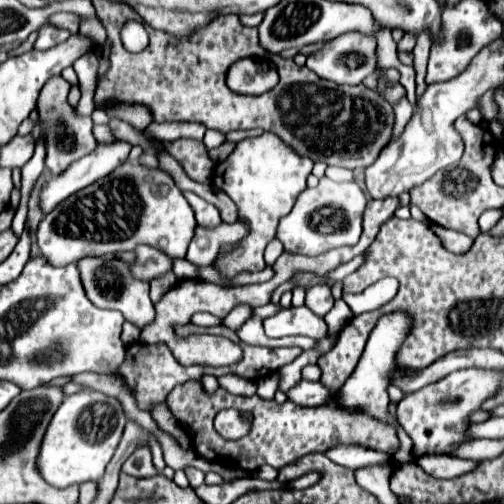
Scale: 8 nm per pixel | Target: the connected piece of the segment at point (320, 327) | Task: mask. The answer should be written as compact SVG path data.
M288 307L278 315L264 319L264 333L268 337L284 335L306 335L312 339L326 337L326 323L320 315L312 313L308 307Z

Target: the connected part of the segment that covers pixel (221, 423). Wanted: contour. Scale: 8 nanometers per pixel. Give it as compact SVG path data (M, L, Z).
M234 408L221 410L214 419L214 427L226 439L240 439L250 429L250 425L240 417L240 412Z

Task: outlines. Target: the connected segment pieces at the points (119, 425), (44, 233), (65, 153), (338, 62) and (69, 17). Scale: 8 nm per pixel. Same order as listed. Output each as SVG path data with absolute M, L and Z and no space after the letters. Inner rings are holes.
M78 391L64 397L40 447L38 469L42 477L54 487L80 485L86 481L100 481L108 461L112 459L126 425L122 405L100 391Z
M122 163L116 171L102 177L100 181L88 185L80 193L74 193L66 201L62 201L52 213L48 213L38 229L36 229L36 243L42 251L42 257L52 267L70 265L82 257L110 257L122 251L132 251L134 247L146 243L156 249L162 249L168 257L184 257L188 243L194 237L196 219L190 203L184 199L182 191L174 183L172 177L164 169L148 169L140 163Z
M52 77L40 91L38 95L38 115L40 115L40 125L42 125L42 135L46 141L46 169L50 173L62 173L72 161L92 153L98 145L98 141L92 135L92 119L82 117L76 113L76 107L68 103L68 91L70 83L62 77Z
M344 33L332 41L328 41L322 51L316 51L308 57L306 67L312 69L318 77L324 77L328 81L356 85L362 83L370 73L376 71L378 59L376 59L376 39L362 33Z
M54 13L54 15L50 15L50 19L48 19L54 27L62 27L62 29L68 29L72 35L76 35L76 31L78 31L78 17L74 15L74 13Z

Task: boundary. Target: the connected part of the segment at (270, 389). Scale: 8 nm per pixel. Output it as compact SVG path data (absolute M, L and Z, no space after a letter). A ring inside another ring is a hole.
M270 375L270 377L264 377L258 381L258 395L262 399L274 399L274 393L276 393L276 375Z

